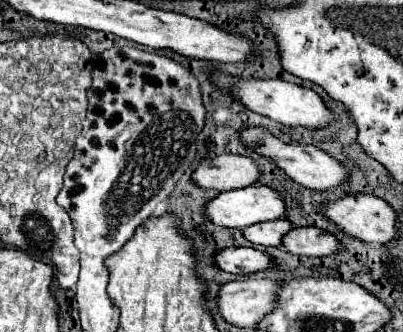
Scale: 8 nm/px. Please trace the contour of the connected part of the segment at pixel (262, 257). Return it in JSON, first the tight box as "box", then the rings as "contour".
{"box":[214,248,272,276],"contour":[[[222,248],[214,254],[214,264],[230,274],[248,276],[258,270],[266,270],[272,264],[272,258],[256,248]]]}

